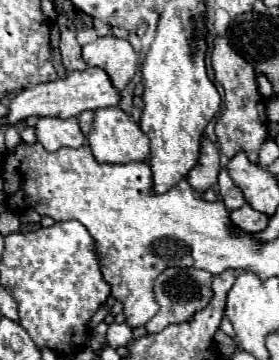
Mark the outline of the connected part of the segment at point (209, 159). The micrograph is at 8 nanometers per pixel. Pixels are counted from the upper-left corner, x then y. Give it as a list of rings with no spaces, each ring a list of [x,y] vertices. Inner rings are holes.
[[[203,138],[201,140],[201,156],[199,156],[199,162],[189,172],[187,182],[191,184],[191,188],[195,192],[203,194],[205,190],[209,190],[209,188],[213,188],[217,184],[219,168],[221,168],[221,160],[219,160],[217,146],[209,138]]]

